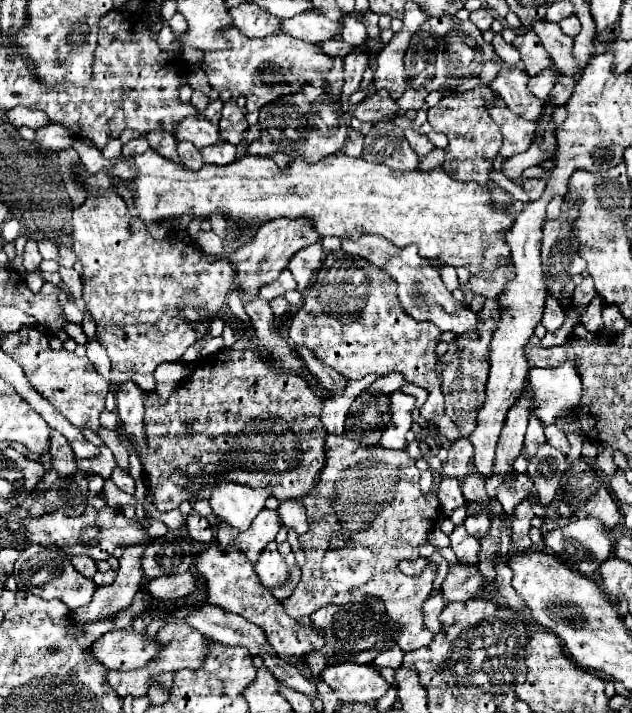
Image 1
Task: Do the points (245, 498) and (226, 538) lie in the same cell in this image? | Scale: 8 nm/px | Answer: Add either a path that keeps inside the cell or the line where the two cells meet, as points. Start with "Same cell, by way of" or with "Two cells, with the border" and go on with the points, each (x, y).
Two cells, with the border (214, 516), (224, 519), (237, 531), (246, 531), (250, 528), (254, 518), (265, 508)

